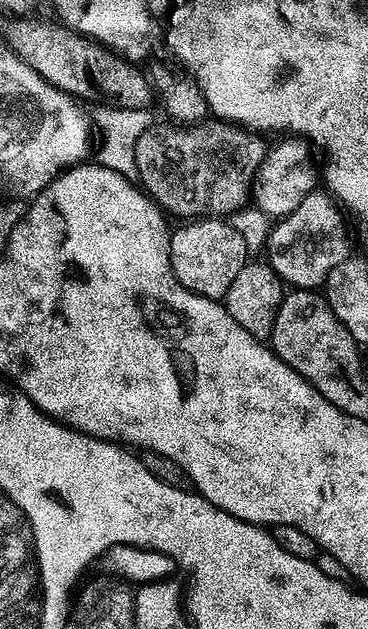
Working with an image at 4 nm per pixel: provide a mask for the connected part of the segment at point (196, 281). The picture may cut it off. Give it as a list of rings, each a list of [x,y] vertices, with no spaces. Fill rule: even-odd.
[[[191,219],[180,225],[183,226],[171,233],[173,275],[177,275],[181,287],[210,301],[222,302],[233,284],[233,278],[249,260],[245,239],[233,231],[227,219]]]

